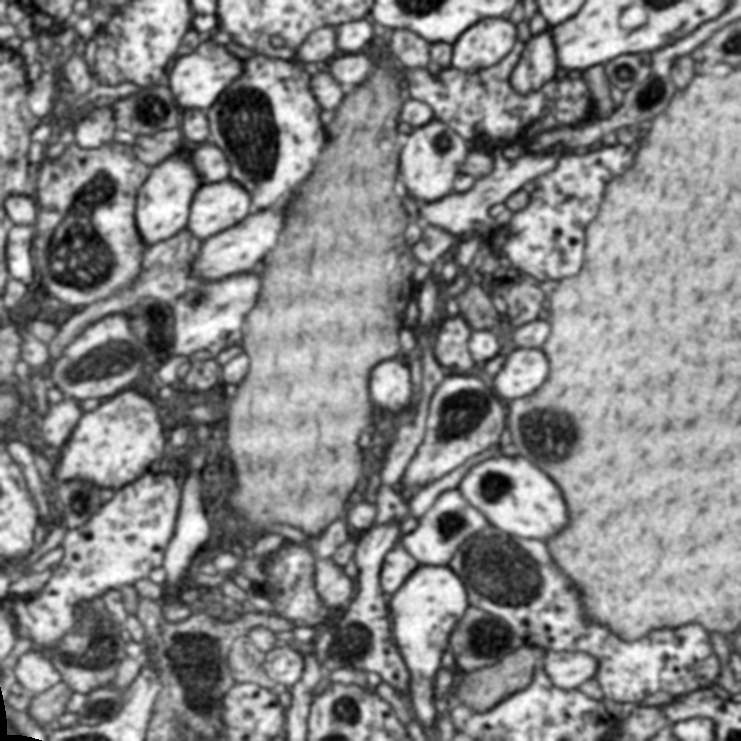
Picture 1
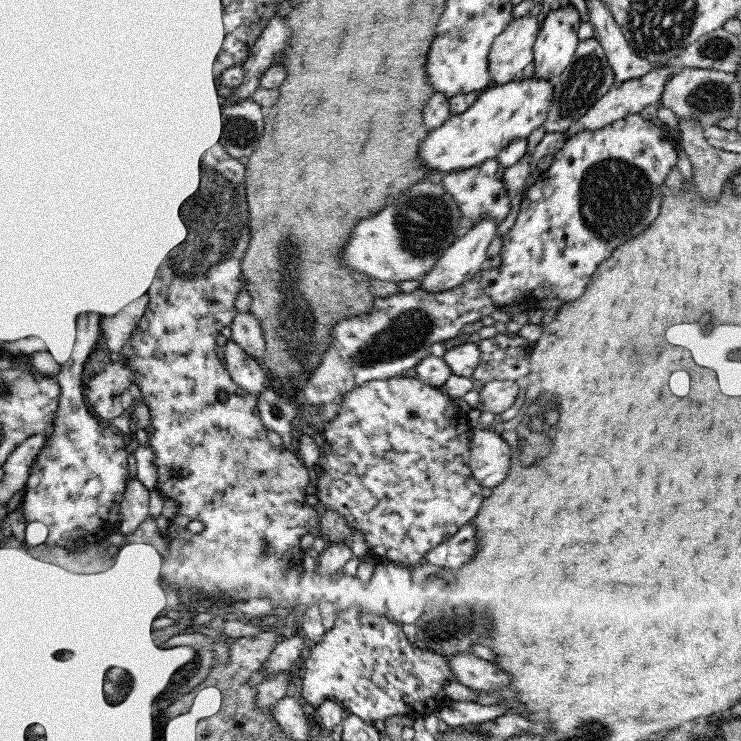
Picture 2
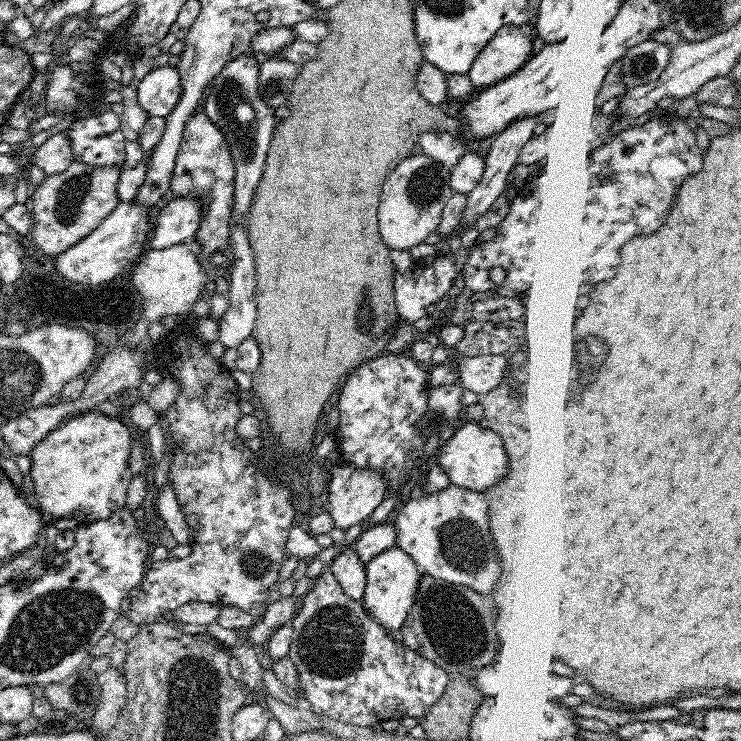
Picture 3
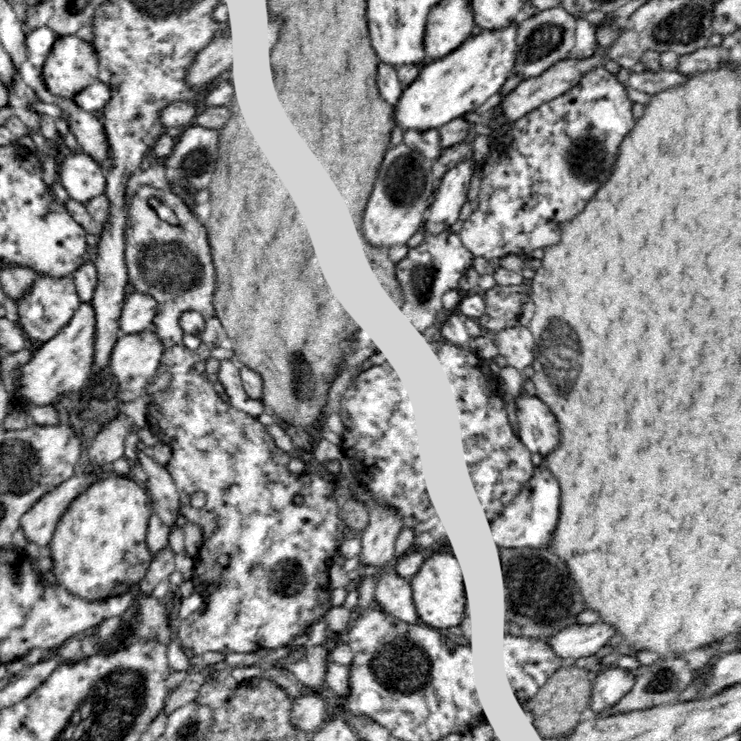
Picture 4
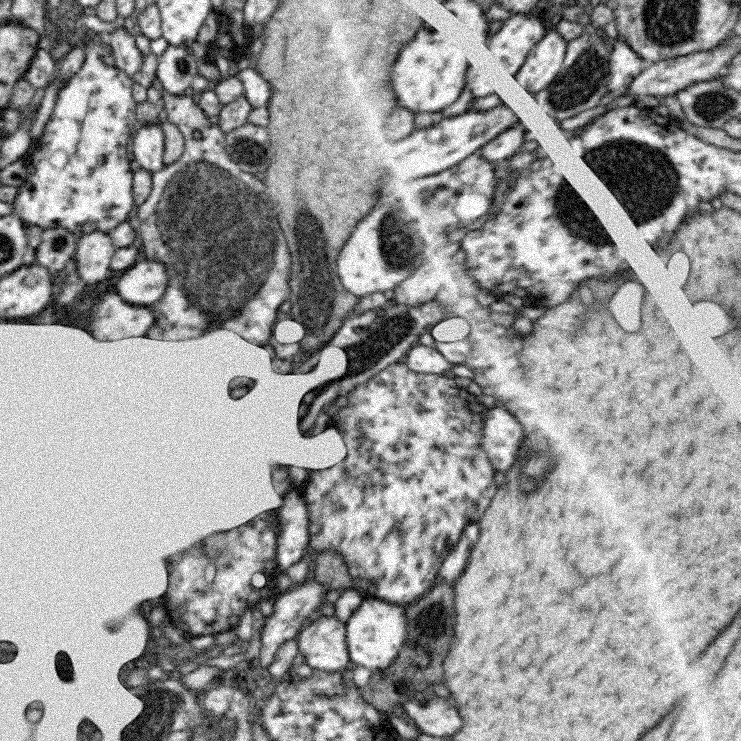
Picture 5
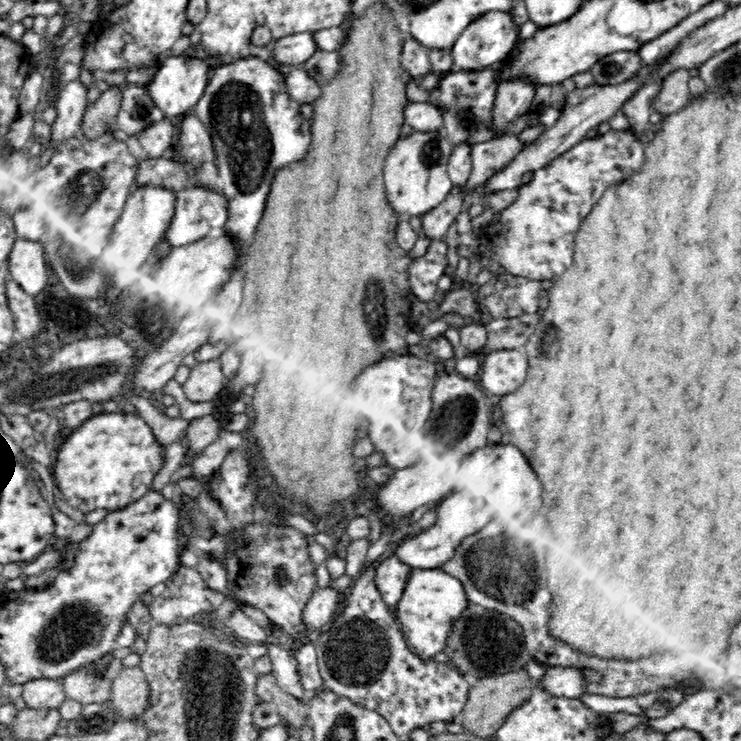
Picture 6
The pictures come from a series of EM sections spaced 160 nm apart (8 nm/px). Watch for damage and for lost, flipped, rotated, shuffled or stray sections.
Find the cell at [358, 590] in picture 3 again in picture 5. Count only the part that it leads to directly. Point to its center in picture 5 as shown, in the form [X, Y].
[323, 646]

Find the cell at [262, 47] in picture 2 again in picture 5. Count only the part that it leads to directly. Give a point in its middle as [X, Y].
[233, 116]

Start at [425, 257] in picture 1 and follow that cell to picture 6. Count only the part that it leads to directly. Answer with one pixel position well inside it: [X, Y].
[436, 223]

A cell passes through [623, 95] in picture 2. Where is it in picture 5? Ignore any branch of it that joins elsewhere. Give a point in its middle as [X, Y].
[666, 78]

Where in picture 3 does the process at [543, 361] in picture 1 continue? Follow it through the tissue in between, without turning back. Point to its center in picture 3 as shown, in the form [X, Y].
[480, 374]

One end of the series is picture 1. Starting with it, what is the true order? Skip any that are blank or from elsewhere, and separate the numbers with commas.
1, 6, 3, 4, 2, 5

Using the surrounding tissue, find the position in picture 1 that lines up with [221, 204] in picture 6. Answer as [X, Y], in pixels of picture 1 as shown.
[228, 208]

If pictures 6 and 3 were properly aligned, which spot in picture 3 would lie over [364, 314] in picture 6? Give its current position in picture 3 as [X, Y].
[359, 319]

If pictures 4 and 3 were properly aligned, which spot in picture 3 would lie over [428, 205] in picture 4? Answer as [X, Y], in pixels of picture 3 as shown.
[436, 233]

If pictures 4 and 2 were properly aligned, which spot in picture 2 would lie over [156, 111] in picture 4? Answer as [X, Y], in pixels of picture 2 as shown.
[226, 71]

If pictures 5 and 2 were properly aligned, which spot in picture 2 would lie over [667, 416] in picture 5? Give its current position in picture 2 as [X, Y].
[662, 415]

